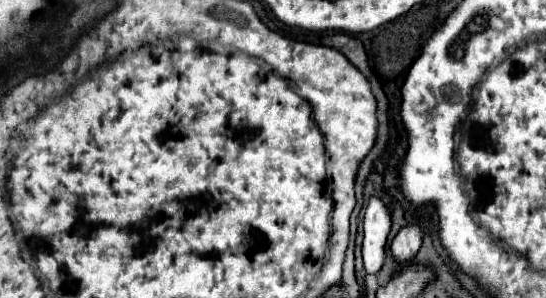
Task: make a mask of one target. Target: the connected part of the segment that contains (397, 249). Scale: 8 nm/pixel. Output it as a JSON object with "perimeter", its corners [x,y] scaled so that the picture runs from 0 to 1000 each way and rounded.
{"perimeter":[[[738,762],[727,782],[727,795],[720,802],[712,842],[727,889],[742,889],[753,869],[760,869],[767,829],[771,829],[771,768],[767,762]]]}

